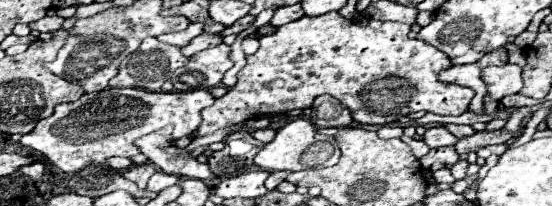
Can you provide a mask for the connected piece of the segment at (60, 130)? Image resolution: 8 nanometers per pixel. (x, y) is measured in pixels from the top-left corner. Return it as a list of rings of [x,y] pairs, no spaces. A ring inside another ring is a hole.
[[[104,89],[96,95],[86,93],[78,101],[62,103],[56,107],[54,115],[40,119],[36,127],[22,135],[20,143],[32,147],[46,155],[46,159],[60,167],[64,173],[78,173],[90,163],[100,163],[108,157],[132,157],[138,155],[134,141],[140,135],[162,129],[164,125],[174,125],[172,141],[192,135],[202,123],[200,111],[212,105],[216,99],[206,89],[196,91],[176,91],[176,93],[148,93],[144,89]]]

